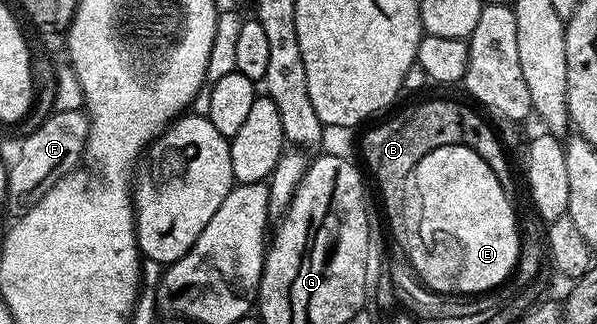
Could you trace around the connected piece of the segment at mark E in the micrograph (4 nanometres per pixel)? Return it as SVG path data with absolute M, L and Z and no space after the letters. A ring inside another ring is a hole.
M448 145L423 155L413 169L412 184L421 188L425 196L425 245L429 245L429 257L425 257L425 269L417 276L422 285L437 293L450 295L480 295L504 285L513 276L517 256L521 250L518 214L513 214L506 186L499 183L495 171L475 155L466 145Z

